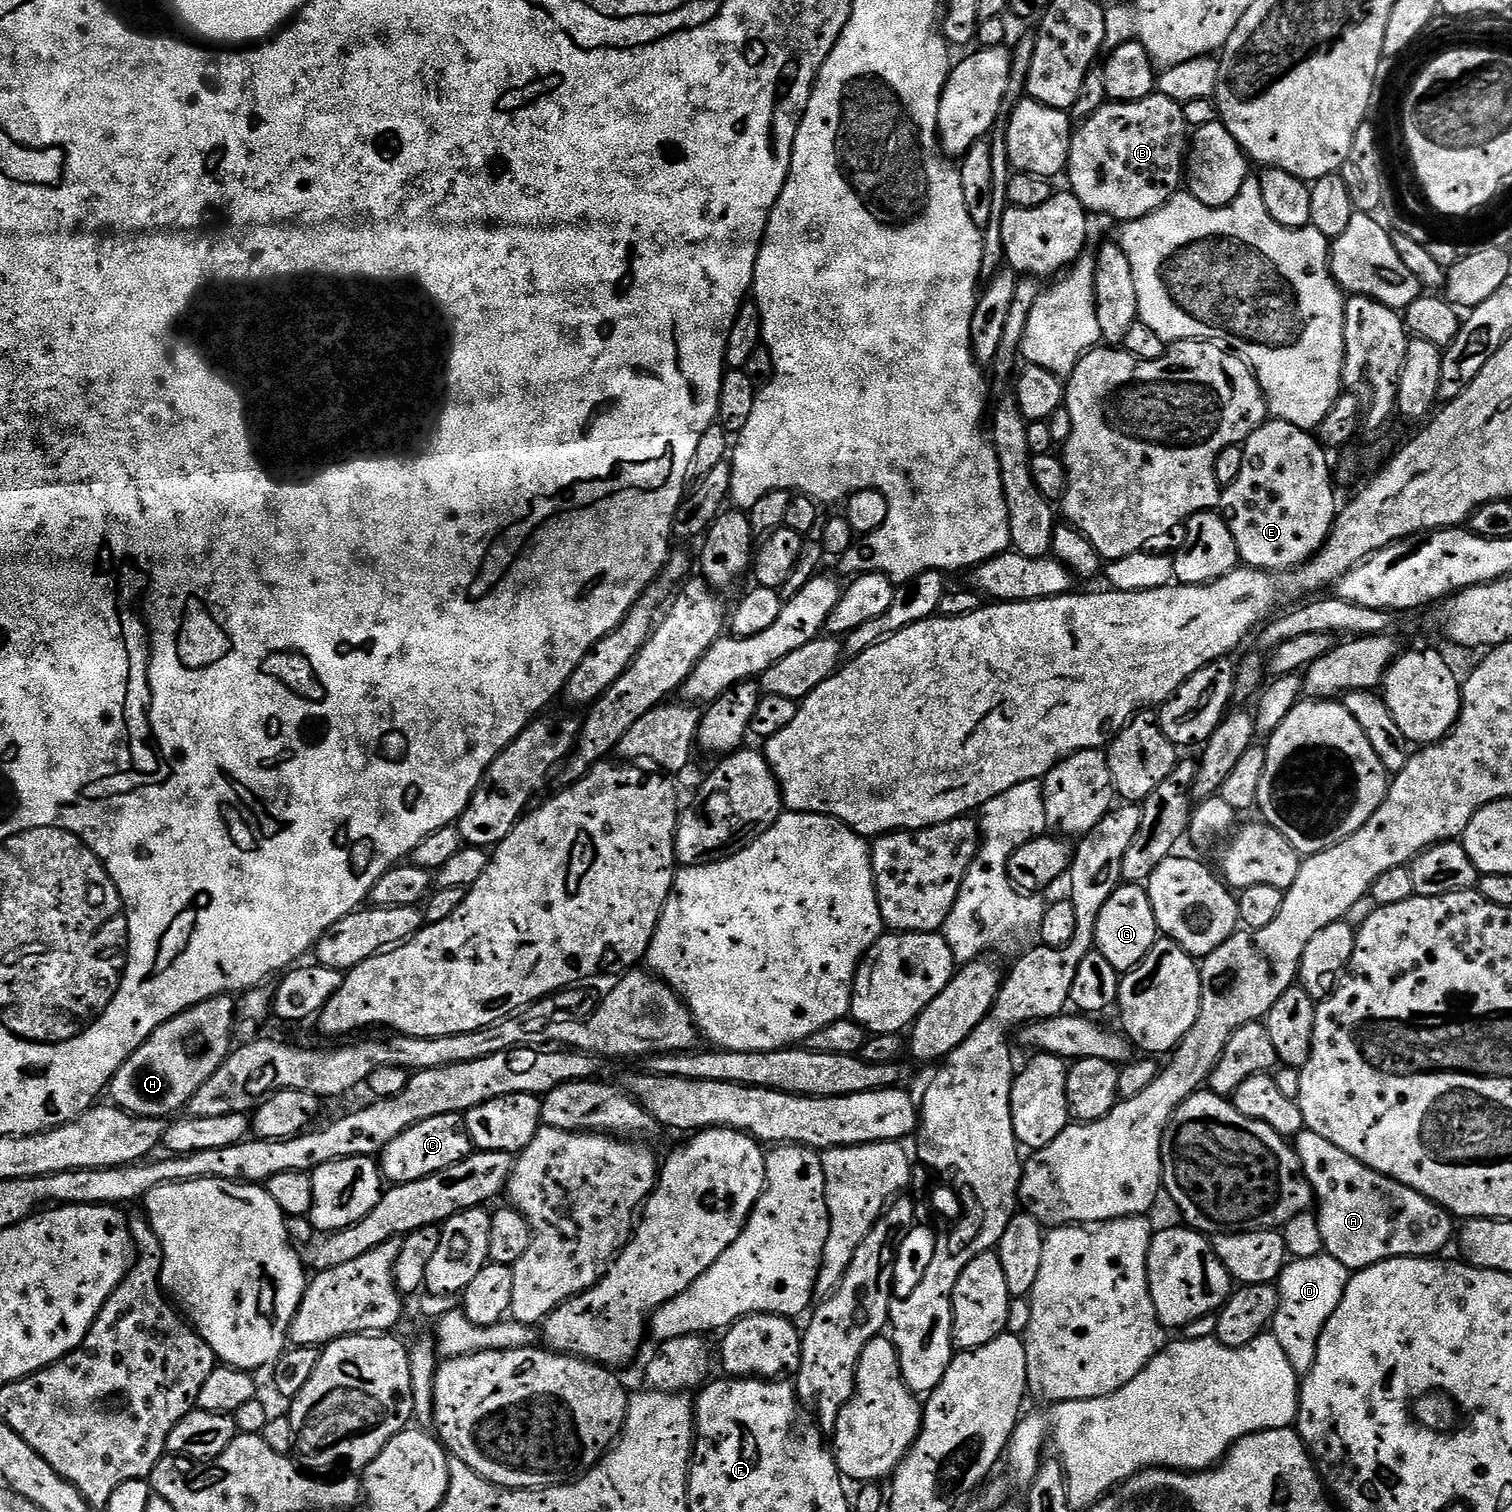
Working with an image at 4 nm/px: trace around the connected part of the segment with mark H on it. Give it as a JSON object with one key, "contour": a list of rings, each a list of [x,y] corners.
{"contour":[[[231,995],[215,996],[170,1018],[166,1023],[159,1024],[154,1030],[154,1034],[150,1034],[148,1041],[112,1077],[111,1103],[134,1116],[168,1118],[171,1117],[171,1112],[176,1112],[179,1108],[187,1109],[202,1084],[212,1077],[214,1070],[218,1070],[218,1066],[222,1066],[222,1062],[234,1047],[232,1028],[234,1032],[237,1027],[236,1005],[237,1001]]]}

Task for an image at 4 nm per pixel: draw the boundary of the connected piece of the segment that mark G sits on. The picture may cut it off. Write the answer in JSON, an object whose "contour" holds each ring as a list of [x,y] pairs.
{"contour":[[[1140,882],[1121,883],[1120,887],[1114,890],[1114,894],[1110,894],[1106,906],[1102,906],[1102,914],[1098,914],[1095,951],[1100,952],[1102,958],[1106,958],[1106,962],[1110,962],[1110,966],[1114,966],[1116,972],[1123,974],[1143,962],[1146,954],[1150,954],[1150,950],[1155,946],[1157,939],[1158,929],[1154,918],[1154,906],[1150,906],[1147,887]]]}

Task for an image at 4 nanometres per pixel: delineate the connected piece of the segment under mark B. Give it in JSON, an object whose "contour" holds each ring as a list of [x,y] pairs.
{"contour":[[[1153,94],[1134,102],[1105,102],[1072,133],[1068,155],[1067,187],[1082,202],[1084,209],[1112,220],[1127,222],[1154,214],[1181,191],[1189,149],[1190,129],[1184,117],[1184,106],[1163,94]]]}

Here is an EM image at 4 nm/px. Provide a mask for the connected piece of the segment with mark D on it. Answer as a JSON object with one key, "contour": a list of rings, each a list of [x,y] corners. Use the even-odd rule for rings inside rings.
{"contour":[[[1321,1254],[1314,1258],[1292,1258],[1284,1266],[1284,1273],[1278,1281],[1280,1305],[1270,1325],[1271,1335],[1278,1338],[1278,1346],[1290,1358],[1297,1377],[1307,1376],[1314,1366],[1318,1354],[1318,1338],[1338,1302],[1342,1302],[1344,1291],[1350,1279],[1350,1270],[1338,1262],[1338,1258]]]}

